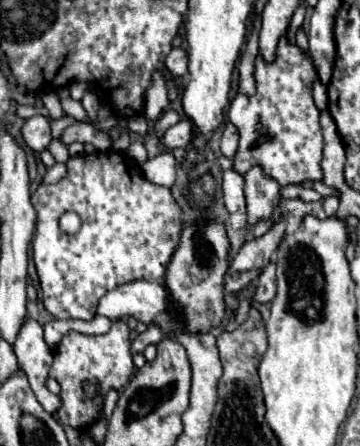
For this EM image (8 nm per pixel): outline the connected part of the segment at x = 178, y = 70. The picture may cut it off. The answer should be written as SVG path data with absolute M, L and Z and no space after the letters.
M174 47L166 57L166 67L174 77L182 77L188 71L188 53L182 47Z

